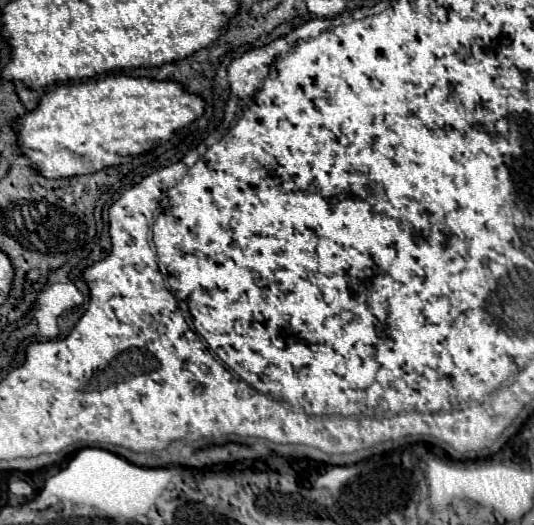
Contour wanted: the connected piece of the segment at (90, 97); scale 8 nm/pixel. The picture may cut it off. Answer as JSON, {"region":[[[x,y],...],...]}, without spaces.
{"region":[[[105,75],[105,77],[97,77],[97,79],[91,79],[91,81],[81,81],[81,83],[73,83],[73,85],[57,85],[53,91],[49,91],[47,95],[43,95],[39,107],[31,113],[27,113],[23,119],[17,121],[17,131],[21,135],[21,151],[23,155],[27,155],[33,163],[35,163],[35,169],[41,171],[45,177],[49,179],[57,179],[57,177],[73,177],[73,175],[89,175],[89,173],[97,173],[105,167],[117,167],[117,165],[123,165],[123,163],[129,163],[133,157],[139,157],[139,155],[145,155],[149,151],[153,151],[157,145],[161,143],[167,143],[179,129],[183,129],[185,125],[189,125],[191,121],[195,121],[197,117],[201,117],[205,111],[205,101],[195,95],[195,93],[189,93],[185,89],[183,83],[177,83],[177,81],[159,81],[159,79],[151,79],[151,77],[131,77],[131,75]]]}

